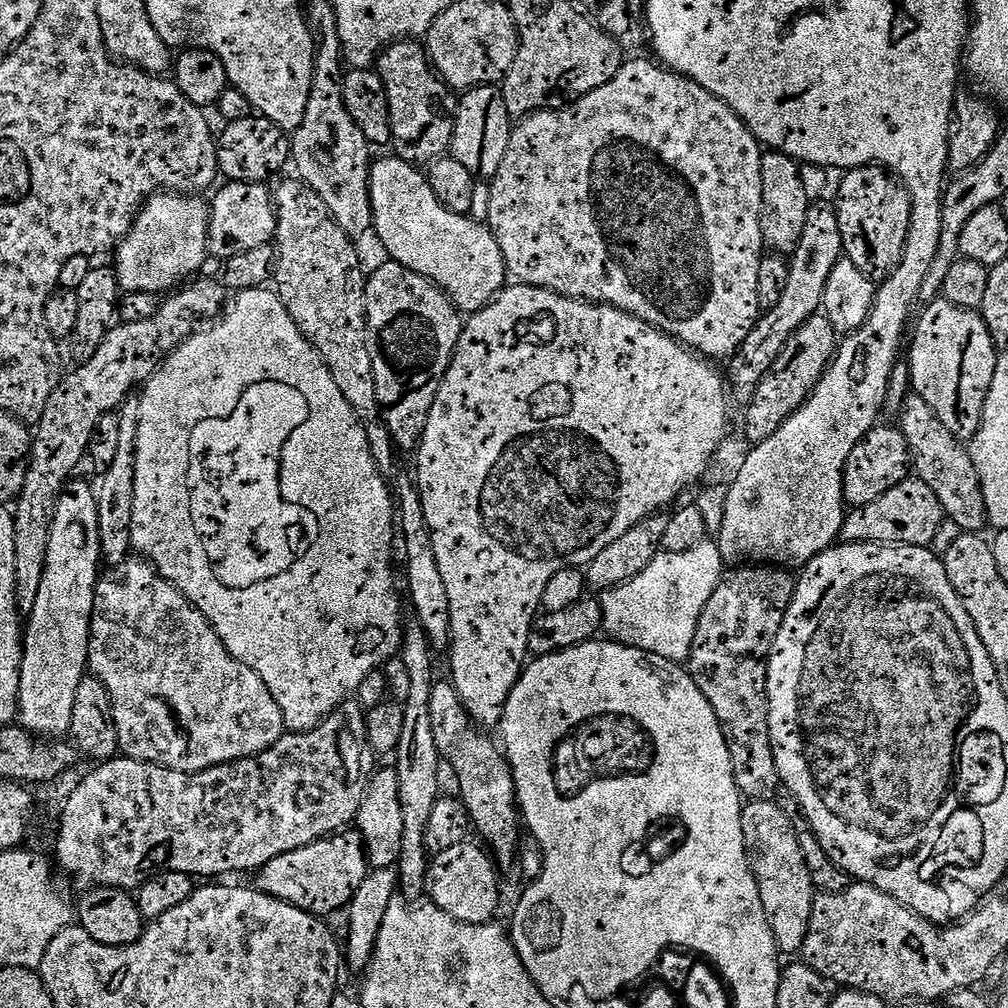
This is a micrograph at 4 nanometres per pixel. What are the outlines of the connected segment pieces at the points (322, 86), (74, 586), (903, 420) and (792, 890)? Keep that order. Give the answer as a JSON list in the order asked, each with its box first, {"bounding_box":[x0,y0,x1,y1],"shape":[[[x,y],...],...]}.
[{"bounding_box":[290,35,372,240],"shape":[[[335,35],[328,36],[321,44],[319,41],[316,48],[306,110],[302,122],[290,138],[290,162],[294,164],[297,179],[322,199],[335,224],[349,239],[358,240],[358,237],[367,231],[369,233],[372,228],[372,201],[368,186],[372,150],[344,108],[339,82],[342,76],[341,50]]]},{"bounding_box":[16,478,102,738],"shape":[[[73,478],[64,485],[64,490],[60,493],[54,518],[50,522],[46,562],[42,582],[38,585],[38,598],[34,598],[34,606],[31,612],[27,613],[26,627],[22,632],[20,689],[16,694],[18,724],[24,731],[41,738],[60,738],[67,733],[74,710],[74,694],[78,694],[80,681],[86,676],[88,635],[96,597],[96,581],[101,575],[100,566],[102,567],[93,489],[92,484],[88,485],[84,480]]]},{"bounding_box":[899,394,986,534],"shape":[[[910,394],[904,399],[904,404],[899,410],[900,432],[912,451],[912,464],[916,467],[915,475],[930,490],[934,490],[934,498],[942,506],[945,517],[960,527],[964,534],[980,534],[986,528],[984,515],[984,499],[980,479],[974,470],[972,459],[968,457],[967,447],[957,440],[954,434],[938,420],[934,410],[926,406],[922,397]]]},{"bounding_box":[742,800,814,953],"shape":[[[753,800],[744,804],[742,810],[742,838],[748,855],[748,865],[752,868],[754,878],[758,882],[758,894],[762,898],[762,910],[766,910],[766,922],[774,934],[774,942],[781,953],[803,953],[806,930],[810,926],[814,889],[810,870],[806,866],[806,858],[802,858],[802,846],[798,846],[796,831],[789,818],[780,808],[779,803],[772,800]]]}]

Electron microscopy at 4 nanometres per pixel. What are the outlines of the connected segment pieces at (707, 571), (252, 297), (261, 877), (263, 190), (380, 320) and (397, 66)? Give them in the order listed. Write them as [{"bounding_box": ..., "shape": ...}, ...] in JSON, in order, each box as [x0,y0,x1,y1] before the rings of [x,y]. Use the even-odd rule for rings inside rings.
[{"bounding_box":[601,542,725,661],"shape":[[[705,542],[694,546],[694,550],[686,550],[686,554],[661,551],[638,578],[617,588],[608,588],[606,594],[601,595],[603,631],[627,648],[637,648],[667,660],[687,661],[698,630],[698,618],[702,618],[702,610],[725,572],[721,545]]]},{"bounding_box":[131,286,406,732],"shape":[[[268,286],[251,288],[235,293],[234,299],[215,322],[175,348],[139,393],[140,409],[134,412],[137,436],[133,454],[131,547],[140,551],[137,553],[158,575],[173,584],[208,619],[226,651],[262,678],[266,690],[278,704],[285,729],[308,732],[349,699],[371,671],[383,669],[384,663],[401,651],[406,621],[400,617],[400,596],[392,577],[394,498],[388,494],[385,477],[371,456],[364,425],[356,419],[346,398],[342,398],[342,390],[338,390],[324,360],[298,330],[275,291]]]},{"bounding_box":[255,835,370,918],"shape":[[[348,835],[325,836],[310,846],[270,858],[270,862],[266,862],[255,873],[255,887],[275,900],[286,902],[317,918],[328,918],[331,912],[339,908],[340,911],[347,909],[353,894],[358,886],[362,886],[370,871],[368,858],[364,854],[364,841],[359,835]]]},{"bounding_box":[208,182,276,261],"shape":[[[228,182],[225,188],[210,200],[208,214],[208,255],[213,260],[225,261],[246,250],[258,250],[258,246],[272,244],[276,234],[274,196],[269,185],[237,184]]]},{"bounding_box":[363,262,462,416],"shape":[[[387,262],[363,281],[364,318],[382,416],[428,416],[460,341],[462,316],[443,290],[406,266]]]},{"bounding_box":[374,42,454,166],"shape":[[[397,42],[389,44],[380,53],[374,68],[380,73],[380,80],[384,84],[384,93],[388,99],[388,113],[392,123],[391,147],[396,148],[395,155],[413,166],[427,166],[442,155],[445,155],[452,146],[452,125],[454,123],[453,113],[448,112],[448,104],[444,101],[446,85],[436,75],[427,53],[423,47],[420,48],[416,42]]]}]

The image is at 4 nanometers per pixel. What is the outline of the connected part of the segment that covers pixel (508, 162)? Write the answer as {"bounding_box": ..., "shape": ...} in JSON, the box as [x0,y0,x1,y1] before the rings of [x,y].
{"bounding_box":[486,60,766,362],"shape":[[[648,60],[621,63],[618,74],[614,74],[606,86],[598,86],[598,90],[563,108],[534,112],[513,127],[512,137],[506,146],[506,158],[502,158],[498,174],[490,181],[490,212],[486,224],[500,247],[507,275],[513,281],[557,292],[569,300],[609,304],[612,308],[629,312],[665,335],[675,337],[681,345],[699,355],[713,362],[724,362],[736,355],[742,342],[746,342],[746,334],[754,330],[762,315],[760,255],[766,252],[760,221],[762,145],[715,94]]]}

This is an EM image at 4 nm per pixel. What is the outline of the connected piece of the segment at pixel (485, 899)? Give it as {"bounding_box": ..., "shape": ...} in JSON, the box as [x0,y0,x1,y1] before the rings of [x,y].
{"bounding_box":[427,842,500,924],"shape":[[[465,842],[452,846],[450,850],[436,854],[428,865],[427,899],[444,910],[459,924],[490,923],[497,919],[496,911],[500,908],[500,880],[496,877],[496,872],[498,872],[497,865],[494,863],[493,857],[479,843],[476,844]]]}

